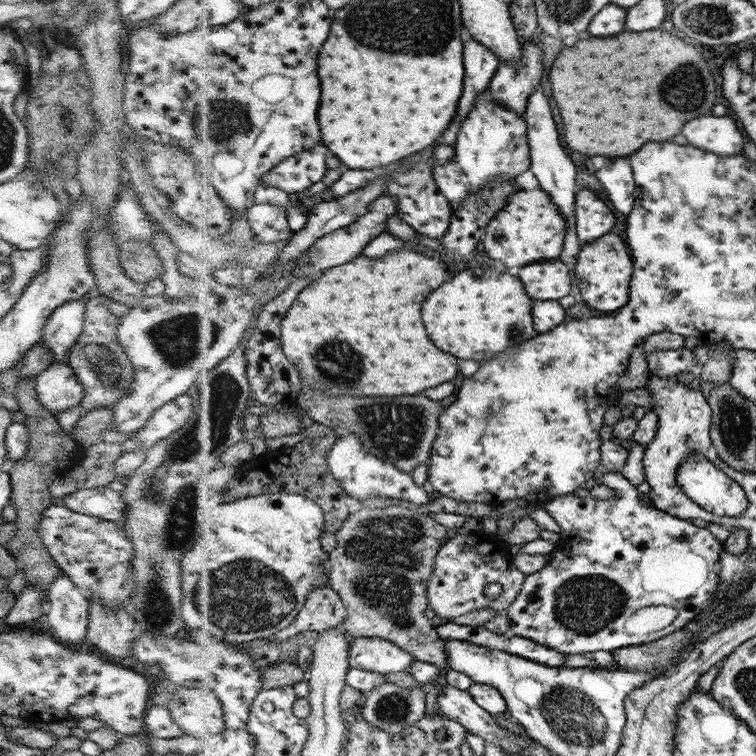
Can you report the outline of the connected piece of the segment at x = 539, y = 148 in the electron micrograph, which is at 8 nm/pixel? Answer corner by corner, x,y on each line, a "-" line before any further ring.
538,88
536,92
532,91
525,112
527,118
528,140
530,140
531,149
531,169
534,176
540,183
539,188
543,189
551,195
551,200
560,206
560,210
566,220
568,220
568,244
564,244
564,256
560,256
560,260
564,262
578,262
576,254
582,250
581,240
577,232
577,219
574,212
574,198
576,198
576,166
572,164
572,160
566,156
562,144
560,144
560,136
556,130
556,124
552,120
552,110
548,104
548,98
542,94
542,90

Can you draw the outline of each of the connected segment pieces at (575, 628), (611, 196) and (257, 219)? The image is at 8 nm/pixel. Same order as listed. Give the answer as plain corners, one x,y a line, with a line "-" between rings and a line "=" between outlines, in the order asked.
607,471
604,478
598,480
603,485
611,488
615,492
612,500
596,500
587,492
585,498
574,495
574,493
560,495
544,502
543,508
560,526
560,540
555,543
555,548
550,553
550,561
542,571
529,575
524,581
522,591
516,597
515,603
508,608
507,617
511,628
510,633
519,637
524,637
542,646
552,648
564,654
591,654
598,650
613,652
617,648
635,647
639,644
646,644
650,641
663,639
671,632
679,631
692,620
696,619
708,606
712,596
715,595
716,588
719,587
719,575
722,571
719,566
720,552
723,551
723,542
719,542
706,528
698,528
690,521
682,520
680,517
672,516
671,513
664,512
654,505
642,505
639,499
639,492
636,486
631,483
622,473
=
624,158
610,160
596,172
602,187
608,193
608,200
612,206
624,216
633,209
635,198
635,182
632,168
=
254,203
248,208
248,219
254,232
268,243
282,241
294,233
288,207

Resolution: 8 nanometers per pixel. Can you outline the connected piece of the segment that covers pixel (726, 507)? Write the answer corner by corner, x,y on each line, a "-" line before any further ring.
694,450
681,462
677,470
677,483
682,492
706,512
718,516
740,516
748,508
749,500
745,490
725,472
720,472
702,452

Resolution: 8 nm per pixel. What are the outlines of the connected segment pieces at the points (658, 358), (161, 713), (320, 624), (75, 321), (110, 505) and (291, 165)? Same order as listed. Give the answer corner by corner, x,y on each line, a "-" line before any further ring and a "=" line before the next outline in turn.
685,347
650,351
646,353
645,360
650,373
664,378
676,378
681,372
698,372
698,367
694,363
694,350
=
152,704
145,712
143,732
149,738
176,738
184,734
183,730
174,722
170,709
164,704
=
316,587
296,622
286,631
280,631
270,639
281,643
300,633
324,632
341,626
347,616
346,604
334,588
=
85,299
70,301
54,309
42,330
42,343
53,354
52,363
68,363
69,349
83,332
=
108,486
100,489
78,489
63,496
61,504
66,505
70,511
90,517
118,523
125,520
126,503
122,500
122,495
=
317,146
287,158
264,176
263,183
289,193
304,192
326,179
330,170
328,152
326,146

